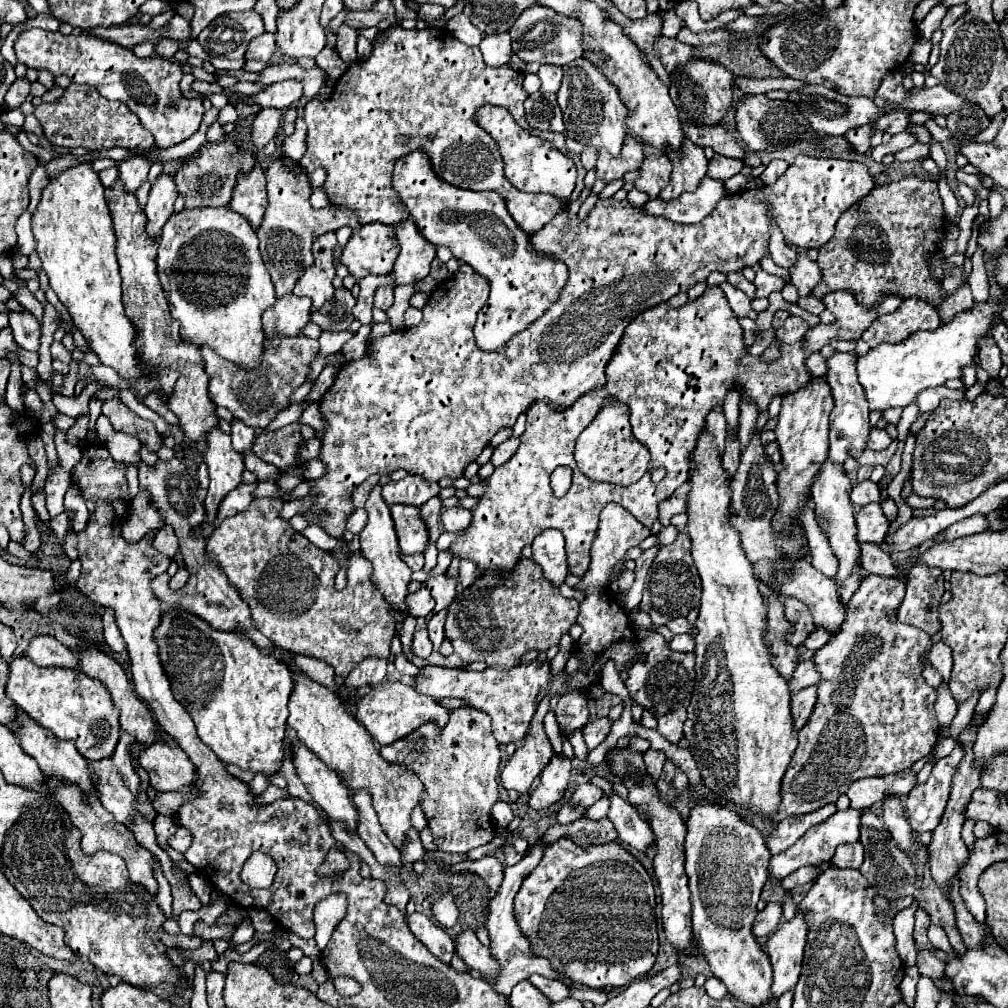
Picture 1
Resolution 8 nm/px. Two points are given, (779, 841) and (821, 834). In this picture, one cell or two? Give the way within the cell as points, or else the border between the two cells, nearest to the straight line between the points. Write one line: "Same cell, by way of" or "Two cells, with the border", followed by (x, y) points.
Two cells, with the border (772, 855), (777, 855), (783, 852), (783, 850), (787, 850), (799, 838), (802, 838), (803, 834), (811, 826), (824, 822), (835, 812), (838, 812)

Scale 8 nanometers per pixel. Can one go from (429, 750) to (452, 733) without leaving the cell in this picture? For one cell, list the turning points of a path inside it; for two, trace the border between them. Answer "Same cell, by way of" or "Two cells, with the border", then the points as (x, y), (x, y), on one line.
Same cell, by way of (441, 743)

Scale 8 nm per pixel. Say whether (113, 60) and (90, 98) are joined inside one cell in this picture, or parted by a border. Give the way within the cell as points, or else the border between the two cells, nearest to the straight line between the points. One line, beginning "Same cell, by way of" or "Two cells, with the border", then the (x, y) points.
Two cells, with the border (73, 83), (93, 86), (107, 100), (117, 101), (119, 99), (141, 121)

